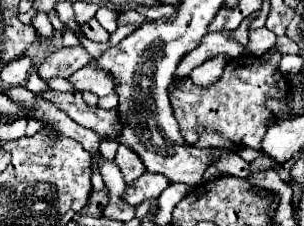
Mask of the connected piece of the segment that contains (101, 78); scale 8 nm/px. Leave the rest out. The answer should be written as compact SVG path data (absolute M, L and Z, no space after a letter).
M93 59L91 65L75 71L69 81L75 85L77 91L91 91L99 97L115 93L115 77L111 77L111 73L103 73L101 69L95 69L97 61Z

